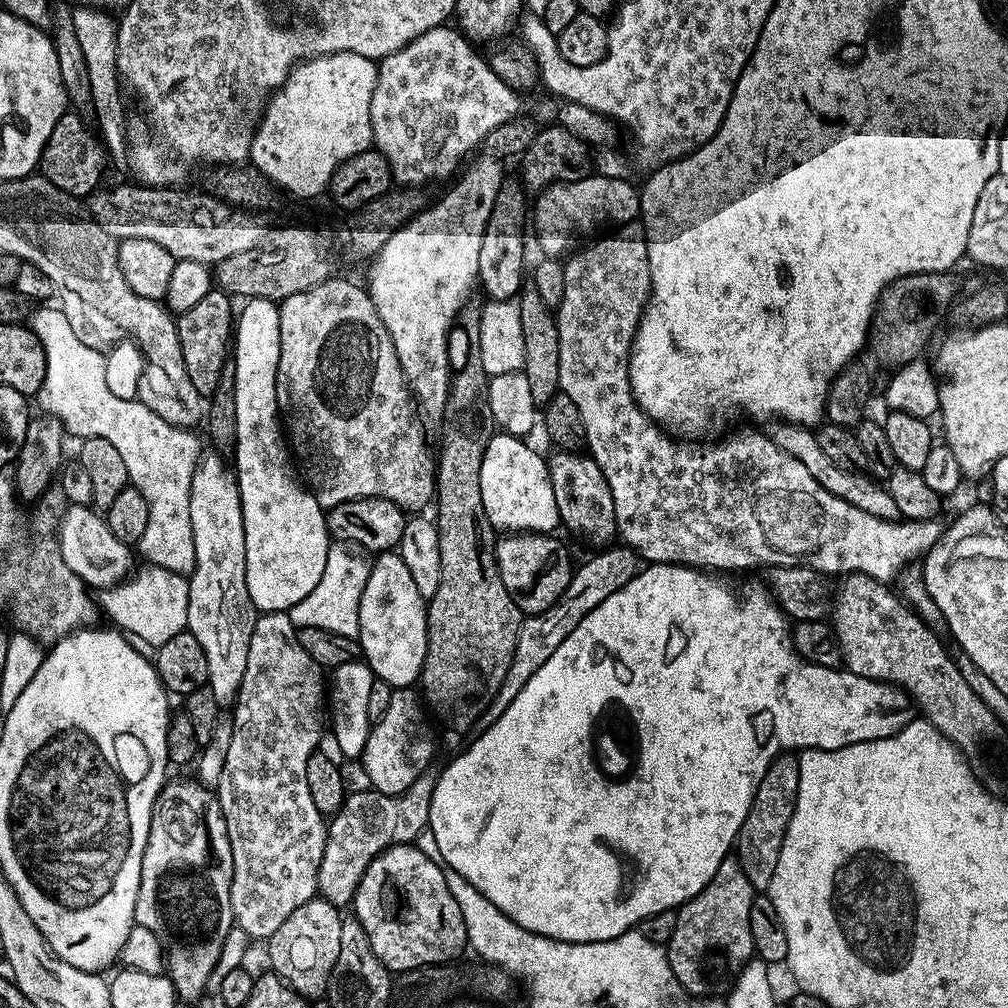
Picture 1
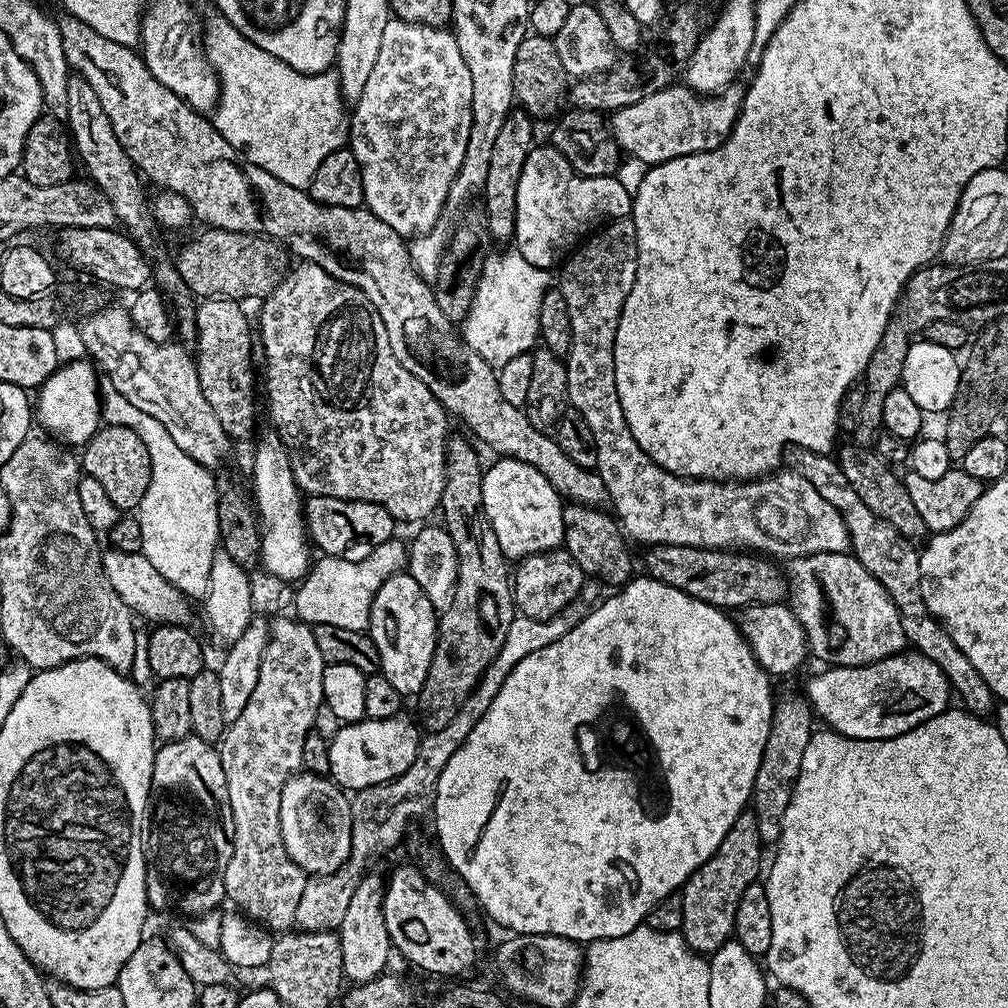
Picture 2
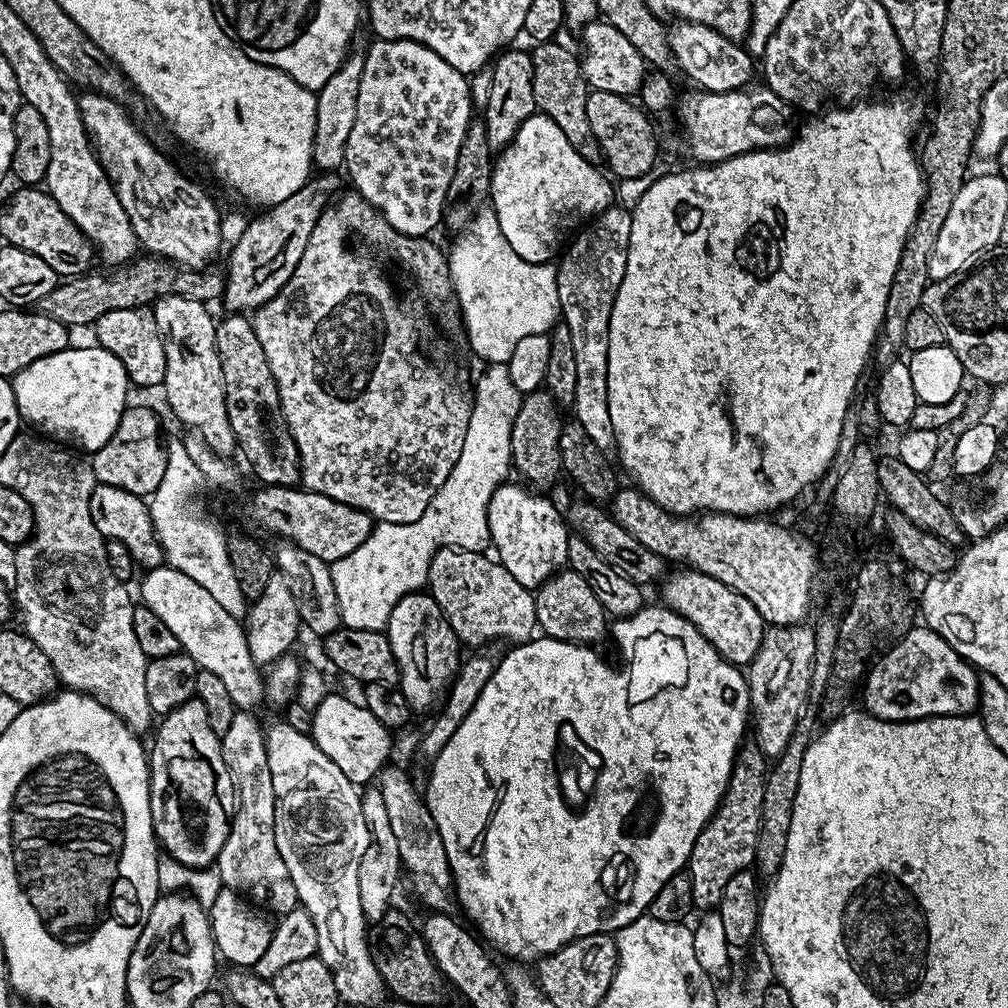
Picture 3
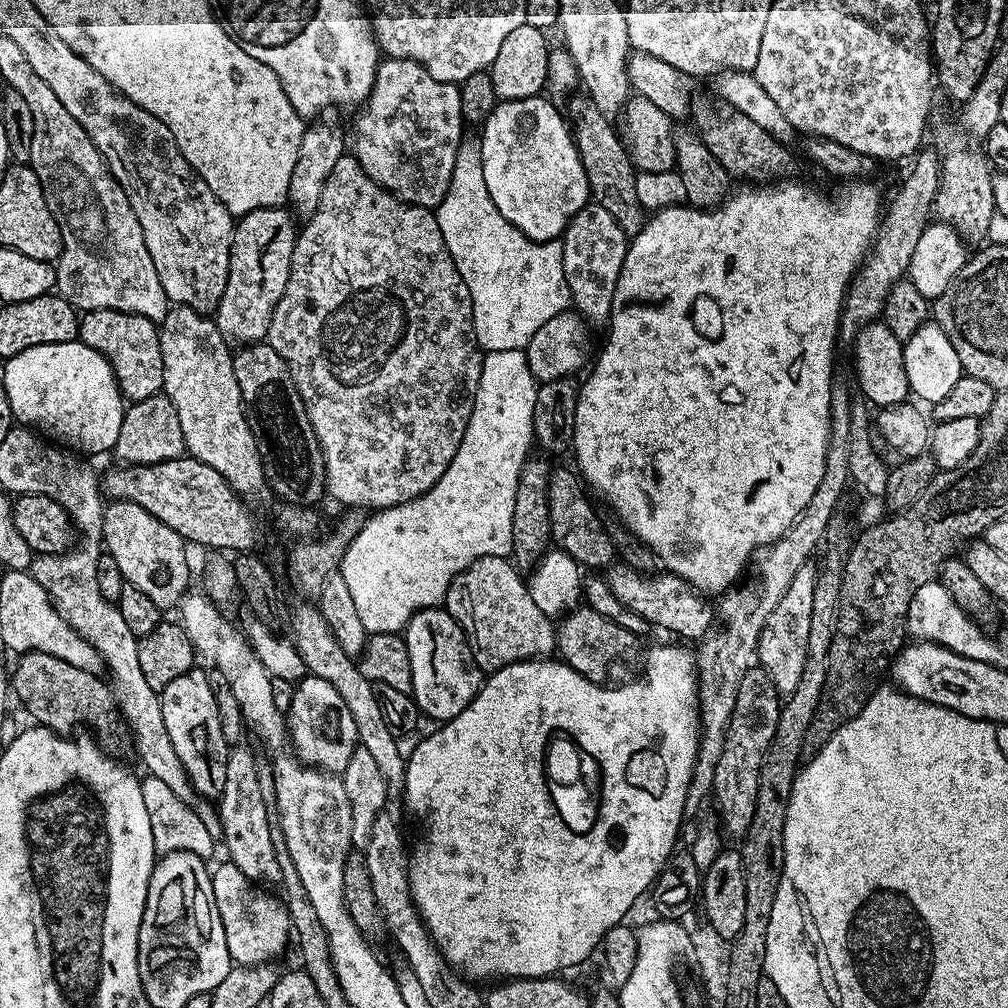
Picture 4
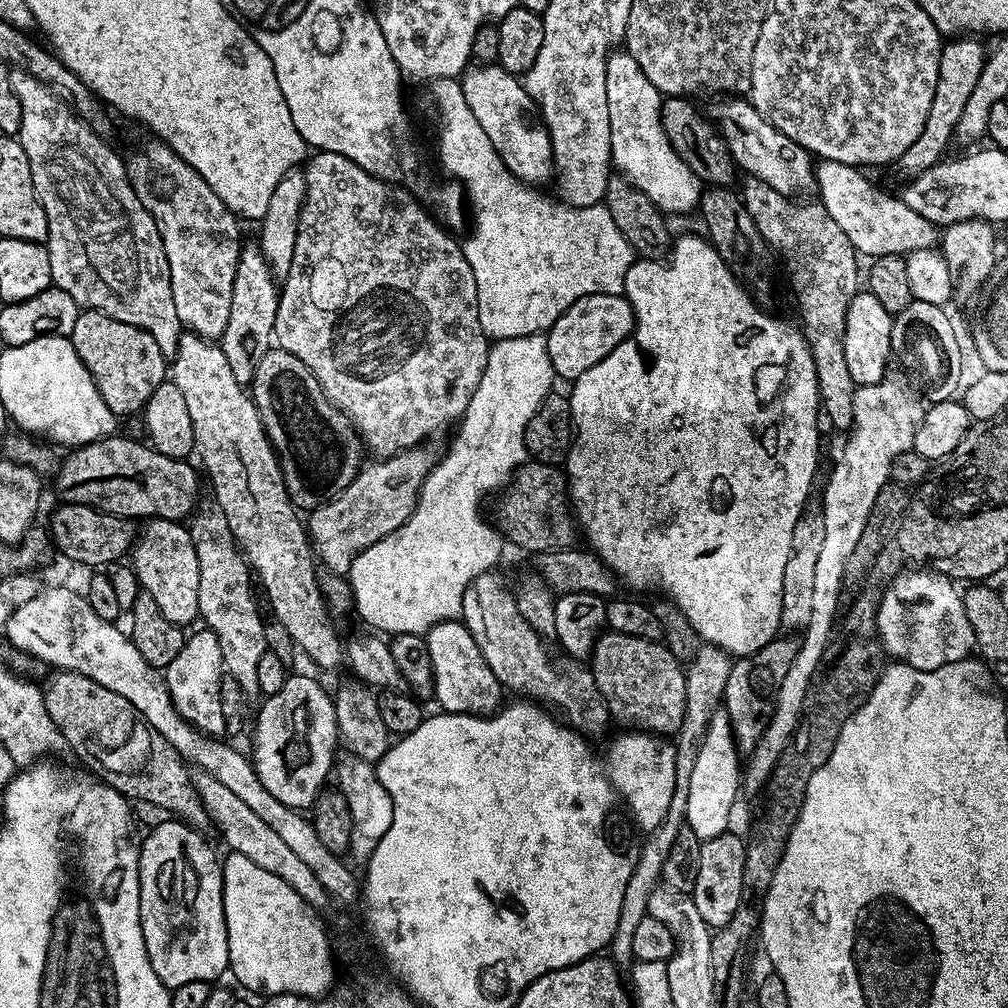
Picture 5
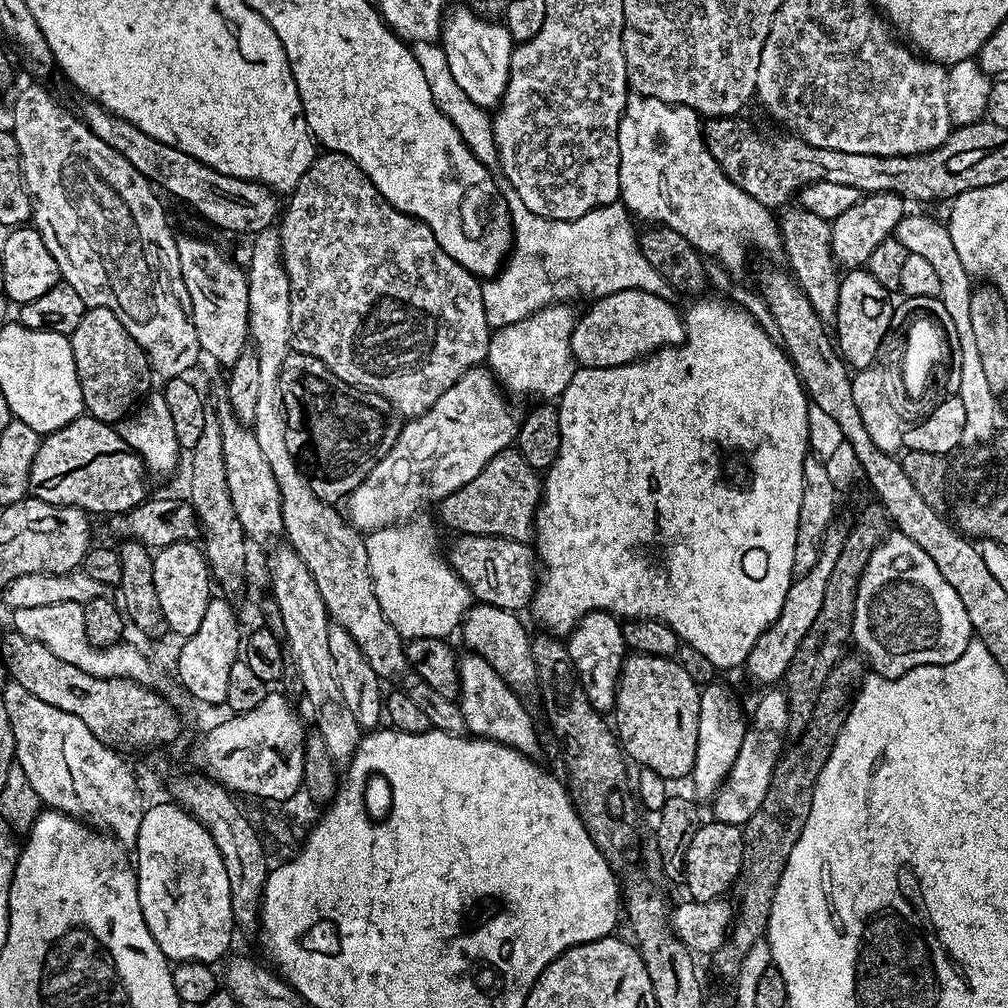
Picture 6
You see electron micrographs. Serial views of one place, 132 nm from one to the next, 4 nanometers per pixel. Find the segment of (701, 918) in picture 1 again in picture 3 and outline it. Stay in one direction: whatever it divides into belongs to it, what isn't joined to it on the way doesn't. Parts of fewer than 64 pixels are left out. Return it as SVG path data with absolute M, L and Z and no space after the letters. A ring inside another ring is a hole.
M755 742L745 743L737 752L736 765L732 768L720 806L698 836L698 842L694 842L694 850L686 865L688 877L692 880L692 902L697 909L719 909L722 892L729 885L730 878L739 872L749 871L755 865L769 769L769 757Z

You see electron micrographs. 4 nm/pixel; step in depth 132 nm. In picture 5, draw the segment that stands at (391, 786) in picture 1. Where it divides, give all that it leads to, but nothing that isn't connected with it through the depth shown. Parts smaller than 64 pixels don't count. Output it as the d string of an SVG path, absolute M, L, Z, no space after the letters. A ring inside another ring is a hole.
M292 674L289 675L288 680L282 686L282 690L278 690L278 694L267 697L263 703L264 705L261 706L260 713L256 716L256 729L252 732L252 752L250 751L250 759L252 764L256 767L258 778L262 782L262 786L266 786L266 790L270 790L270 794L274 794L274 798L278 798L278 802L286 802L286 806L297 810L311 809L319 793L325 791L327 784L324 783L327 782L328 775L330 775L331 772L333 775L334 765L338 760L338 755L336 756L336 744L338 748L340 727L336 721L336 701L333 693L331 691L327 692L312 676L296 676L296 674Z

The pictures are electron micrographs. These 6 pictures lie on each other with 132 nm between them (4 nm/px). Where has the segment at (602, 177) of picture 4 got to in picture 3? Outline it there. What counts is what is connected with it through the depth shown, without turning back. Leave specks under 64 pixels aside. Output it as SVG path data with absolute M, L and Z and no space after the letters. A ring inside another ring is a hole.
M540 42L531 49L534 62L534 102L543 115L558 122L558 130L570 138L570 146L574 146L578 154L585 156L590 163L599 165L602 157L598 138L594 138L594 130L590 130L590 122L586 122L586 98L590 89L580 68L581 57L556 43Z

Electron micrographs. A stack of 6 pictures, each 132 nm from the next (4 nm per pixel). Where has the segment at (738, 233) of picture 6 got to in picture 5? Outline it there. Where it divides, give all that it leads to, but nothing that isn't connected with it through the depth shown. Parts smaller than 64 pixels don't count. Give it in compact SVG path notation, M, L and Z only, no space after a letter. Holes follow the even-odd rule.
M626 50L611 53L606 62L606 98L610 106L610 146L615 171L630 181L665 214L697 207L702 181L682 162L660 121L662 94L642 74L642 66Z

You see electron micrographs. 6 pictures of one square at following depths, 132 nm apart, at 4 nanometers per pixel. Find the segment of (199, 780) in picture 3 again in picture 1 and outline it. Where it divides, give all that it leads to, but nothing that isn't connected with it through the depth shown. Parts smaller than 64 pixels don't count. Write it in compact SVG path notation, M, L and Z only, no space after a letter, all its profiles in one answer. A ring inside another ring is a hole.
M199 779L180 780L177 784L165 783L163 790L152 807L152 821L150 822L150 834L146 842L146 850L142 854L142 878L138 886L138 902L136 903L136 924L141 924L148 930L152 930L164 949L166 961L166 975L176 987L177 997L181 1001L199 1001L207 993L207 978L214 970L215 963L222 954L223 944L228 935L234 932L234 921L232 918L232 907L230 906L230 886L232 885L232 871L234 870L234 858L230 850L230 838L226 834L226 818L222 814L220 798L211 787L200 783Z

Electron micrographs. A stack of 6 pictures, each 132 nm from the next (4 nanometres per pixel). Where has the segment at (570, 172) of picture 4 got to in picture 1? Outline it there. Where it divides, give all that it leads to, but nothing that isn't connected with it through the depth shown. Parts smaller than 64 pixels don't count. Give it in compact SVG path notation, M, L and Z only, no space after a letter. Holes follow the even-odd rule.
M591 175L549 184L535 197L536 204L534 200L530 220L536 223L536 236L540 239L540 248L545 257L563 257L573 247L571 244L575 240L583 236L595 237L601 230L615 230L622 224L633 223L640 216L640 192L637 185L635 188L628 180Z

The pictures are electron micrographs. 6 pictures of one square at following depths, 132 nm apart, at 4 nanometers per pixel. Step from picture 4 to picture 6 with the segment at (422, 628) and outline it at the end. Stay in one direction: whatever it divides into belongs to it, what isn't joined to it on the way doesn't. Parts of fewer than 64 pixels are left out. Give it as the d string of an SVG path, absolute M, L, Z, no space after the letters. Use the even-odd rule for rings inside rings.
M464 654L460 662L460 695L458 703L462 710L464 727L473 737L493 740L510 746L524 756L539 757L540 736L536 733L536 724L530 713L520 701L521 693L509 686L486 662L486 658L475 654Z

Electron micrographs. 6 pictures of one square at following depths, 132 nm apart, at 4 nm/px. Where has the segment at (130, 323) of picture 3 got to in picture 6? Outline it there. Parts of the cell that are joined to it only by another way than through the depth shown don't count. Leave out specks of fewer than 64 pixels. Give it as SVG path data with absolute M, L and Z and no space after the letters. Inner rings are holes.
M88 308L70 339L74 366L78 370L78 386L82 386L84 412L95 420L115 426L145 399L149 391L148 379L152 380L154 375L152 368L148 365L147 354L142 350L142 346L138 346L134 338L130 338L126 326L109 308Z

